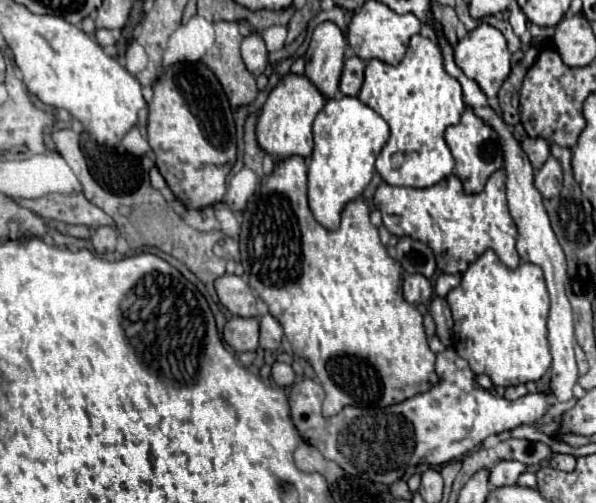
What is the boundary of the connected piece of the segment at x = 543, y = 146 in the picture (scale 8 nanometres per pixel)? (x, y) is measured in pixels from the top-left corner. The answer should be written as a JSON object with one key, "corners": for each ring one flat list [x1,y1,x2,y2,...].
{"corners":[[526,137,520,145,522,145,526,157,530,159,534,171,538,171,538,169,546,163,546,159,550,157,550,145,548,145,548,141,542,139,542,137,536,137,536,139]]}

